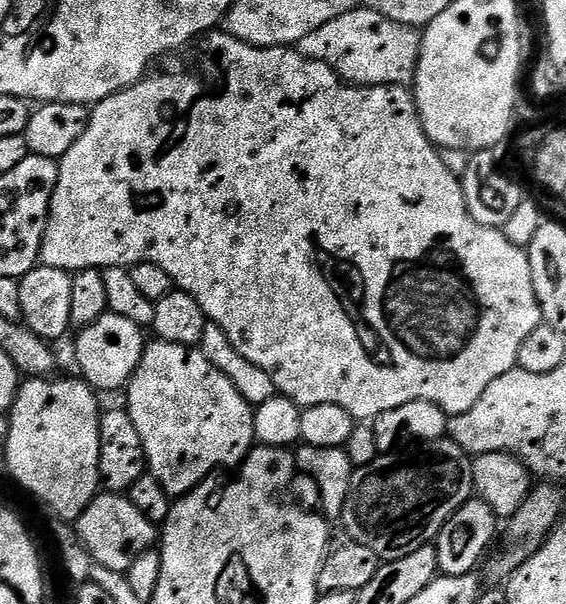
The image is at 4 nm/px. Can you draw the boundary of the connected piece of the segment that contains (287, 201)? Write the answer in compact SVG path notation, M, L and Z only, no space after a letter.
M226 31L208 32L203 43L203 49L207 52L207 61L213 68L219 69L219 77L215 77L203 85L202 79L195 73L152 72L150 75L144 76L142 81L129 86L128 89L122 89L109 95L105 100L98 101L91 109L91 118L85 127L85 135L81 135L81 139L77 139L77 143L73 143L73 147L69 147L69 151L65 151L65 155L58 158L59 174L57 175L57 187L53 191L51 200L47 230L43 236L42 264L68 271L80 269L102 271L114 265L130 267L141 263L157 263L157 267L162 267L175 280L175 289L193 295L193 299L197 299L197 303L201 303L201 311L205 311L208 322L221 327L221 331L225 331L229 343L233 343L233 347L237 347L237 351L241 351L241 355L245 355L245 359L249 359L249 363L257 363L257 367L261 367L273 379L276 390L291 401L296 401L300 407L333 403L333 407L345 407L345 411L349 411L349 415L353 415L356 422L359 423L370 422L385 411L393 411L393 407L401 407L401 403L413 403L414 401L437 403L437 407L444 409L451 417L469 411L469 407L473 407L473 403L477 403L477 399L481 399L485 387L489 387L489 383L493 383L493 379L501 379L501 375L505 375L505 371L518 366L521 343L525 343L525 339L529 339L529 335L533 335L533 331L537 331L537 327L544 324L537 291L533 287L533 271L527 258L527 249L509 243L502 228L491 229L488 225L477 223L477 219L473 219L473 215L469 215L467 204L463 201L463 186L460 178L455 177L449 171L449 167L445 167L440 150L432 145L430 139L425 135L410 88L401 85L368 85L366 87L352 85L344 81L338 73L334 73L325 63L303 57L294 48L258 49L256 45L246 45L244 41L238 41Z

